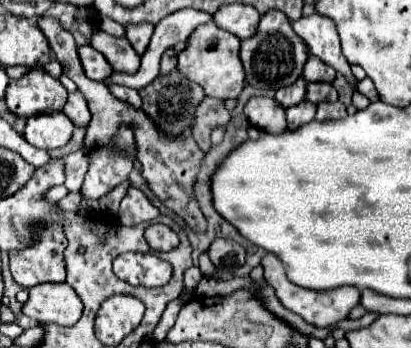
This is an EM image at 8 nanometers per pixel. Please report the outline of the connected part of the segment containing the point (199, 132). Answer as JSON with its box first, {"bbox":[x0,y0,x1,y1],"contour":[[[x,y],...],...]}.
{"bbox":[191,97,229,153],"contour":[[[205,97],[201,105],[197,107],[195,121],[191,125],[193,137],[197,145],[207,153],[211,149],[211,131],[217,127],[227,127],[229,123],[229,111],[223,107],[223,101],[217,101],[213,97]]]}

